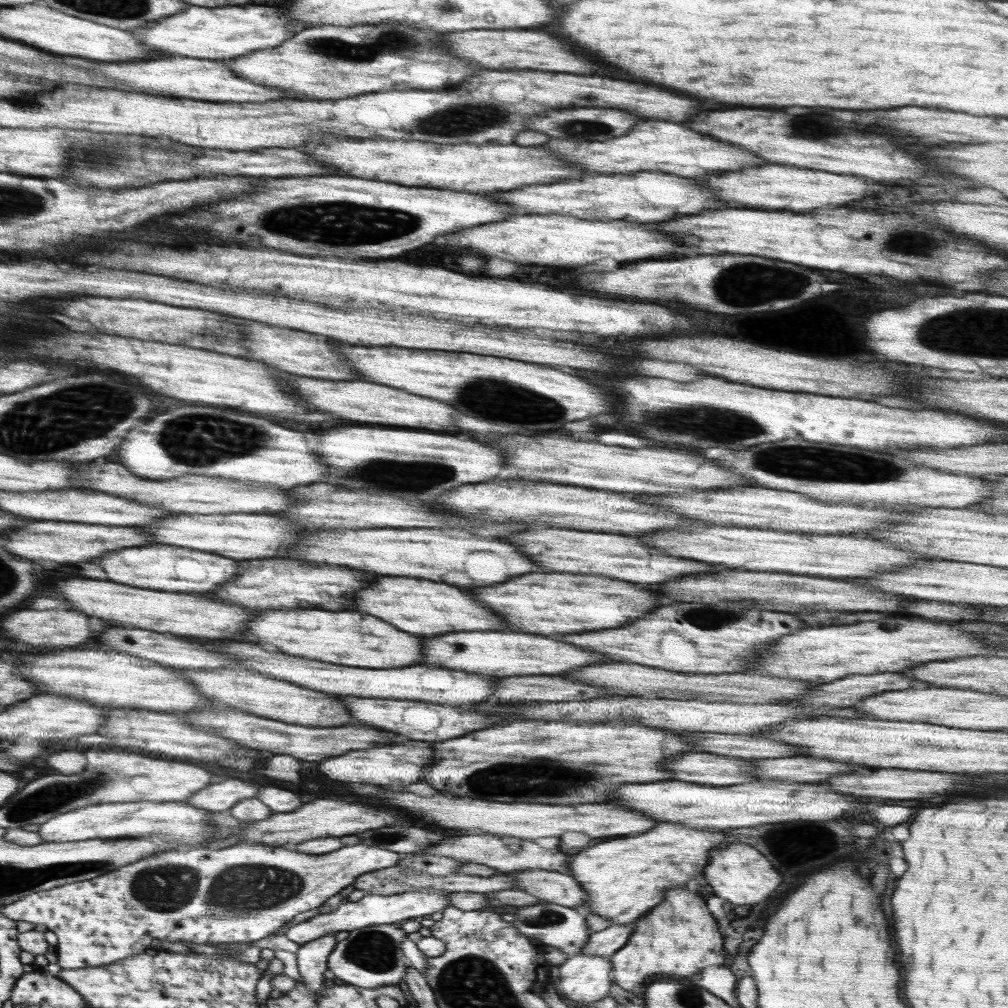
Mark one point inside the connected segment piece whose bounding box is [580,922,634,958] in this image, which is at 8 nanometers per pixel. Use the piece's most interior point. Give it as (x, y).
(606, 942)

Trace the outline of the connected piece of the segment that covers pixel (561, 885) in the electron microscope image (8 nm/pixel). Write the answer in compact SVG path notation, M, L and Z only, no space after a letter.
M524 870L514 874L518 878L518 888L526 890L532 896L544 898L562 906L582 906L588 896L582 886L568 874L560 872L544 872L544 870Z

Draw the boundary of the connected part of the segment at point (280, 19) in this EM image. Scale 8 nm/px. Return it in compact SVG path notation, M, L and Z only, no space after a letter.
M190 6L184 12L164 18L162 22L154 22L154 26L146 26L146 30L134 30L134 34L142 34L146 42L154 50L170 52L170 54L190 54L198 58L224 60L244 56L256 50L274 48L292 38L294 34L306 30L306 24L292 20L282 8L276 6L224 6L224 8L200 8Z

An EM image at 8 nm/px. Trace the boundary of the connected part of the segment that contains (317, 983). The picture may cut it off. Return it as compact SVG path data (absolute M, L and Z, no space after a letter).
M326 934L312 942L301 944L297 951L301 982L314 996L320 996L325 989L323 974L328 970L327 962L337 944L336 934Z

